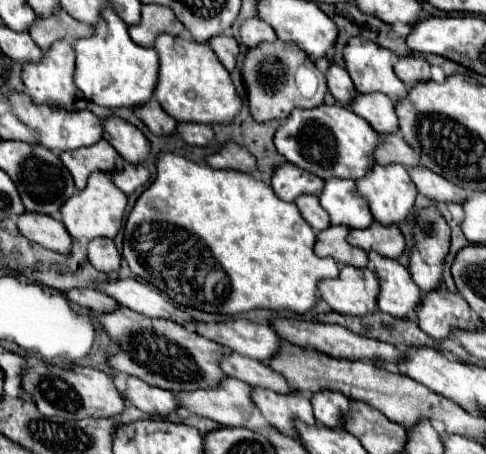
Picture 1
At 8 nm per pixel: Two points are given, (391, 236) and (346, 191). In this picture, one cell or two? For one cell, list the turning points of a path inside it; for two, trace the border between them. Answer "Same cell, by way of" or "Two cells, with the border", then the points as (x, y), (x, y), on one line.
Two cells, with the border (351, 229), (367, 228), (368, 226), (372, 225), (372, 222), (375, 219)

